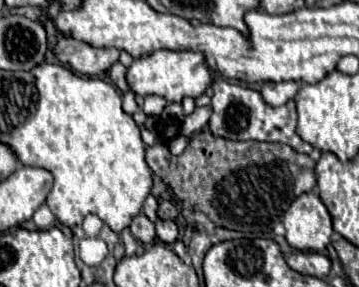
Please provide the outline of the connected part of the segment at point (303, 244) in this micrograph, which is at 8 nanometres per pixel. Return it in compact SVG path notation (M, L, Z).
M305 192L293 200L283 216L283 226L289 246L297 250L325 252L333 234L331 216L313 192Z

